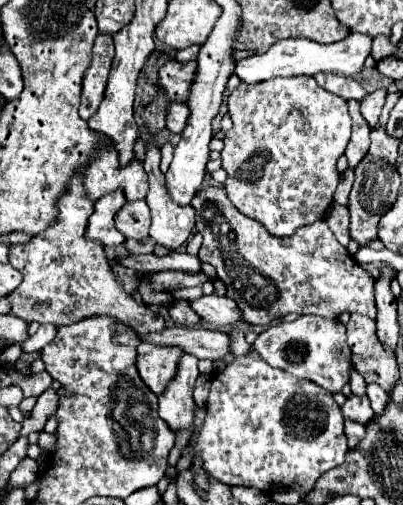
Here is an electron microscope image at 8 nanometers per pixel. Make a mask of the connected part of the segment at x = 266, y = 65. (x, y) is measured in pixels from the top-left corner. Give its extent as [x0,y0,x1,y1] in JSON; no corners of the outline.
[235,32,373,84]

